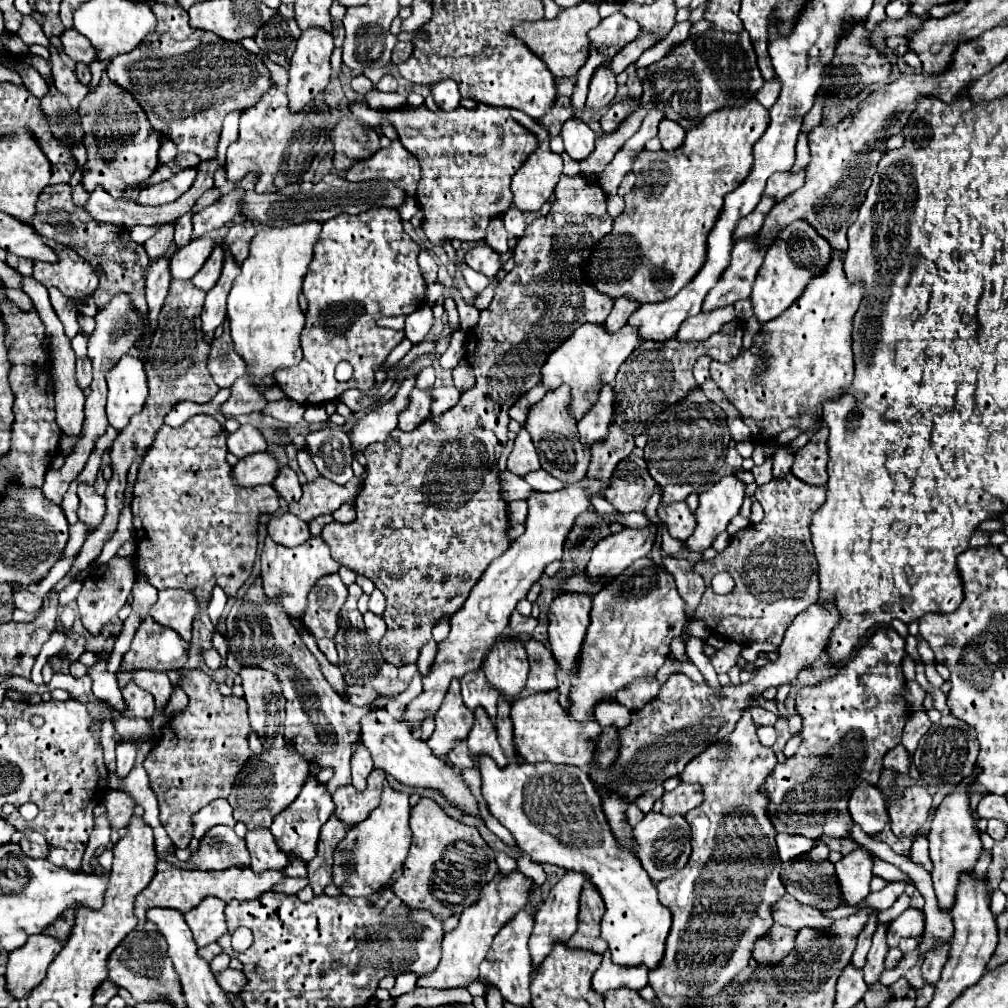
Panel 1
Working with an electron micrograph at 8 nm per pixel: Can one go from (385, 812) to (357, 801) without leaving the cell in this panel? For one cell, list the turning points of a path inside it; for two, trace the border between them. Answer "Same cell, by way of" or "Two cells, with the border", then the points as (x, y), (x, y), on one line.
Two cells, with the border (347, 830), (356, 827), (358, 823), (366, 820), (371, 812), (375, 811), (375, 808), (380, 804), (380, 797), (386, 784)

